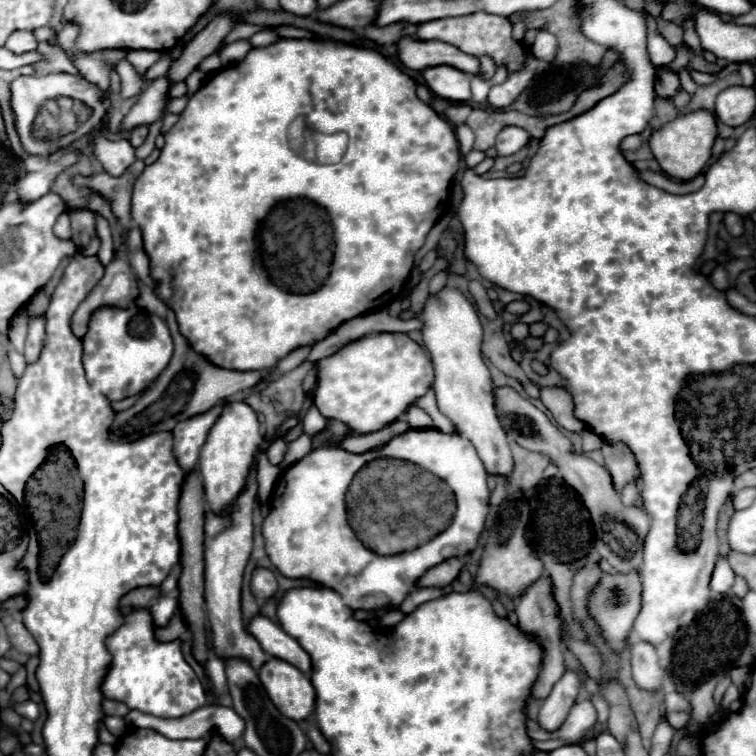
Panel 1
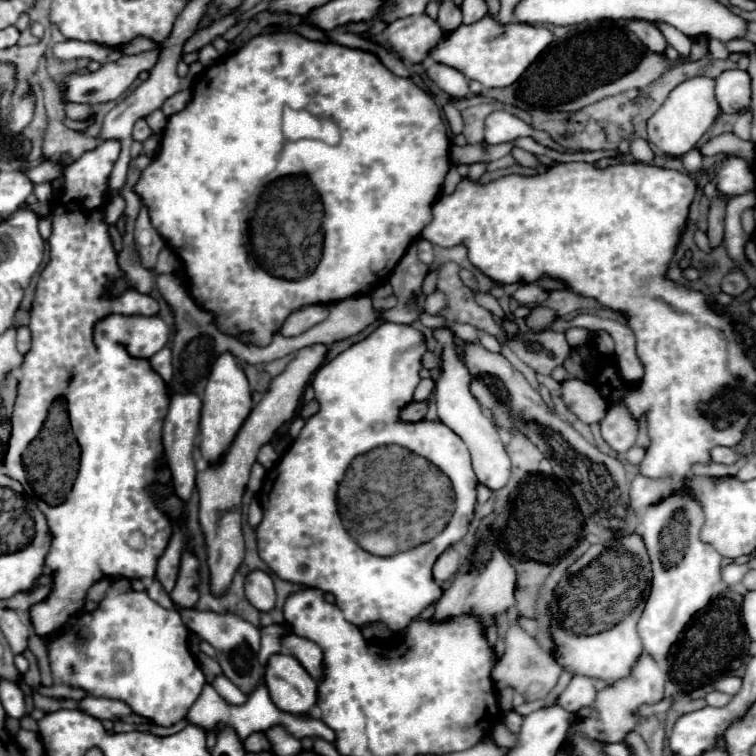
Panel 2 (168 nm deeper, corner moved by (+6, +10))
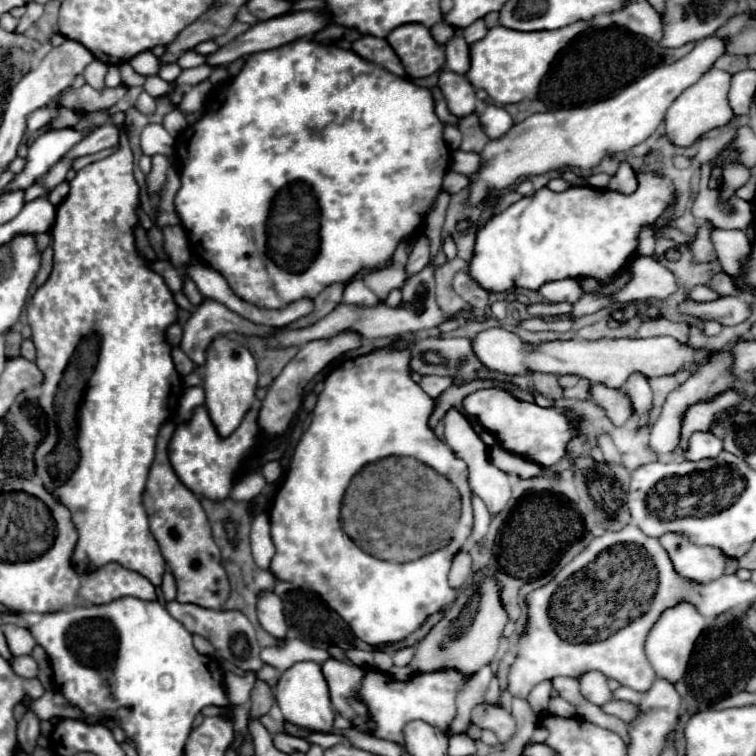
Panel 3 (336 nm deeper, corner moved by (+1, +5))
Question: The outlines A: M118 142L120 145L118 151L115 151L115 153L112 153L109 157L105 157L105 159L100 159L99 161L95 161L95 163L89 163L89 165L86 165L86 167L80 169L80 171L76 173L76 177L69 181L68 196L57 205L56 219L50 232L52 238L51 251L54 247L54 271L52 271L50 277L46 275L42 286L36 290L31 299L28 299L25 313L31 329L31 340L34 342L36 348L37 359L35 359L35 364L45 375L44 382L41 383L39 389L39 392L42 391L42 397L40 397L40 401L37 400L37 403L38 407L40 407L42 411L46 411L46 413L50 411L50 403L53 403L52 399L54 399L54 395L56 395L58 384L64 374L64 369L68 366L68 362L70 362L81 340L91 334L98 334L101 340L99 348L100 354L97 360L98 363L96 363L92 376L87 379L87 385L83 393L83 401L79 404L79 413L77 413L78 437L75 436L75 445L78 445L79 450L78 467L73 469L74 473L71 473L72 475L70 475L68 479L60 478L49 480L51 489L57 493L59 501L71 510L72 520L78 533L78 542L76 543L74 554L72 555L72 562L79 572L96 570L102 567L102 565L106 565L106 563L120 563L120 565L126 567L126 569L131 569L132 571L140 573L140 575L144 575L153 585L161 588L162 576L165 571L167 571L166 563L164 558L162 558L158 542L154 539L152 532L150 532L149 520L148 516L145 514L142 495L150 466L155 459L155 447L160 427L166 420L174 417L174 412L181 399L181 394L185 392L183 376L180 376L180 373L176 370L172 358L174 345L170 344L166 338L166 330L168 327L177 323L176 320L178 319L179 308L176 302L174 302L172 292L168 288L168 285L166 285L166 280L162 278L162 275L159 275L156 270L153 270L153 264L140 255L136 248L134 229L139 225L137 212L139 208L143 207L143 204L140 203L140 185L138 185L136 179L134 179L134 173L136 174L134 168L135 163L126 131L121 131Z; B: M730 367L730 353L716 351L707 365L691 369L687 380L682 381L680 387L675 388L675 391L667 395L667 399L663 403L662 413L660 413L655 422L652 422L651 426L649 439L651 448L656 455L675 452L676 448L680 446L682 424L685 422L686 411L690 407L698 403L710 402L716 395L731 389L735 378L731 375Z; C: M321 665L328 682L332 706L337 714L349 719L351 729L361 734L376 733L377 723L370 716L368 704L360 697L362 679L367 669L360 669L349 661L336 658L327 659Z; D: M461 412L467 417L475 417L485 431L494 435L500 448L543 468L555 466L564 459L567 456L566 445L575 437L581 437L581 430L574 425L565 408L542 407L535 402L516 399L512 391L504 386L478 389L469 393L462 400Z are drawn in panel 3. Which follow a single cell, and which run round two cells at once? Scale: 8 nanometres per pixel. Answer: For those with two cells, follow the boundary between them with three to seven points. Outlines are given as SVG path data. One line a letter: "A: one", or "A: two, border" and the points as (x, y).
A: one
B: one
C: one
D: one

